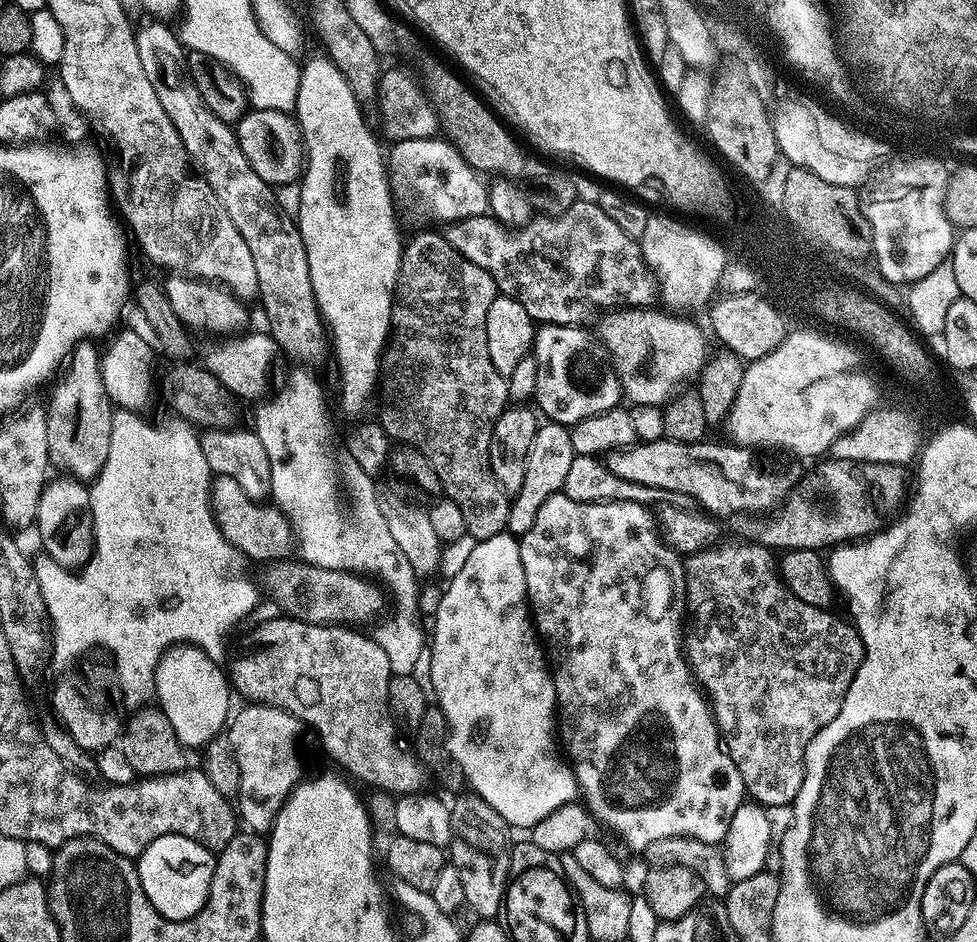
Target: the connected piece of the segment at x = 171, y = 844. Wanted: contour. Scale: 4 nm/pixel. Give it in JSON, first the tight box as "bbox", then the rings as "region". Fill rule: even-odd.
{"bbox":[135,834,218,920],"region":[[[178,834],[154,838],[150,846],[135,861],[142,890],[150,898],[150,906],[158,910],[167,920],[188,920],[197,916],[208,901],[208,891],[212,875],[218,860],[213,849],[202,846],[197,840],[191,840]]]}

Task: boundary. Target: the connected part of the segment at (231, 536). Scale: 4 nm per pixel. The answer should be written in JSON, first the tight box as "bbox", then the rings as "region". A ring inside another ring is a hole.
{"bbox":[210,476,294,562],"region":[[[216,476],[212,481],[210,493],[212,515],[216,517],[216,524],[220,532],[236,547],[241,557],[249,556],[252,560],[264,560],[263,562],[275,562],[286,560],[293,555],[294,537],[292,526],[279,508],[268,502],[251,500],[229,476]]]}

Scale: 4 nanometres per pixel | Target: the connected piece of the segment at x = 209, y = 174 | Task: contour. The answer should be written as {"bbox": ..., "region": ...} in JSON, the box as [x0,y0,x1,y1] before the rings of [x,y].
{"bbox":[136,22,330,364],"region":[[[148,22],[144,29],[136,32],[136,45],[138,46],[138,58],[142,58],[142,70],[146,70],[146,78],[150,78],[150,82],[154,86],[154,94],[158,94],[158,102],[162,102],[162,110],[166,110],[166,114],[170,114],[170,122],[174,122],[174,126],[178,130],[178,134],[184,143],[184,151],[188,153],[189,161],[200,163],[199,171],[202,178],[210,186],[210,190],[214,190],[214,194],[218,194],[218,202],[222,202],[222,206],[226,206],[226,214],[230,214],[230,222],[234,222],[234,226],[238,226],[238,234],[242,234],[246,246],[250,249],[250,254],[254,257],[254,270],[258,273],[258,304],[264,307],[264,316],[268,319],[266,325],[267,331],[276,339],[281,353],[285,357],[293,356],[296,360],[301,360],[304,364],[316,364],[324,355],[330,352],[330,336],[326,331],[326,325],[323,316],[320,315],[320,307],[316,305],[314,298],[314,290],[310,286],[310,266],[306,262],[306,246],[302,242],[302,234],[300,233],[300,225],[285,209],[280,207],[280,198],[277,189],[273,185],[262,182],[262,178],[258,178],[258,174],[254,174],[254,166],[250,166],[250,162],[246,162],[246,154],[242,154],[242,146],[238,142],[233,125],[222,122],[222,118],[218,118],[218,114],[214,114],[210,110],[210,106],[206,106],[206,102],[202,102],[202,94],[198,94],[198,90],[194,86],[194,82],[188,76],[188,65],[186,63],[186,52],[182,47],[179,37],[175,31],[172,32],[167,23],[164,22]]]}

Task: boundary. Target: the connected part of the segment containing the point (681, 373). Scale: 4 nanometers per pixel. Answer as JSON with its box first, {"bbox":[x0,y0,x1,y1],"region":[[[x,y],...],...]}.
{"bbox":[598,307,710,406],"region":[[[655,307],[630,308],[630,314],[623,310],[610,310],[610,318],[599,321],[598,338],[606,338],[602,345],[603,351],[612,355],[610,364],[620,379],[620,390],[625,401],[632,404],[654,404],[664,406],[673,397],[676,387],[683,380],[697,375],[710,354],[710,347],[704,341],[704,332],[696,324],[691,324],[680,314],[669,314],[667,311],[655,312]]]}

